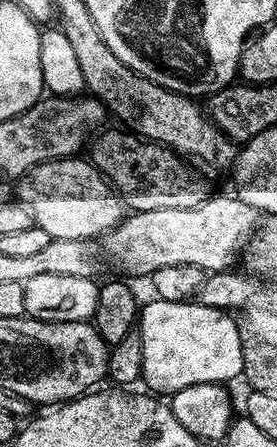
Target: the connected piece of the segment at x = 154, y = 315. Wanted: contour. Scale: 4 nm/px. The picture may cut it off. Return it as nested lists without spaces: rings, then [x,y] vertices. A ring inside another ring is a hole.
[[[151,299],[142,306],[137,328],[144,355],[141,381],[152,394],[170,395],[197,383],[228,383],[242,374],[239,323],[230,312],[205,307],[195,299]]]

